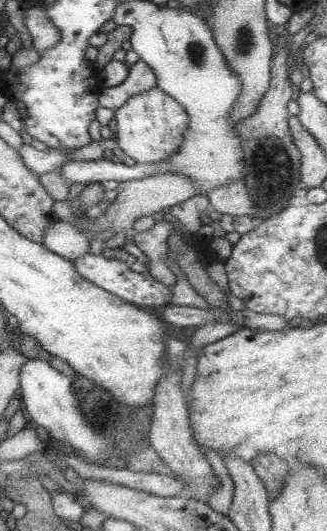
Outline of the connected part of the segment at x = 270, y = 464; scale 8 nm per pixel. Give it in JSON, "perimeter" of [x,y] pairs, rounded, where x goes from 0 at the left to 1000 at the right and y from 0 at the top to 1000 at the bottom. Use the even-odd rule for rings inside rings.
{"perimeter":[[[807,853],[780,859],[765,870],[783,896],[810,915],[820,942],[841,938],[841,932],[859,923],[875,891],[890,879],[887,872],[850,864],[841,855]]]}

